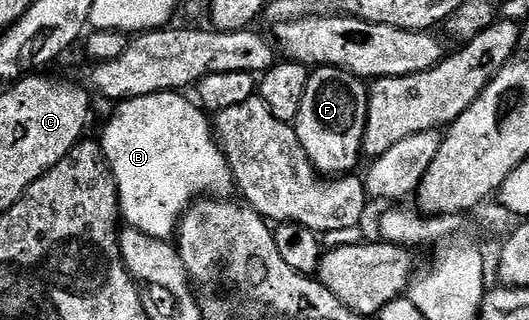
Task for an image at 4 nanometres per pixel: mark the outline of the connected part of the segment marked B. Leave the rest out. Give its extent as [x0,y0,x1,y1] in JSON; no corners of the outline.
[102,91,234,241]

